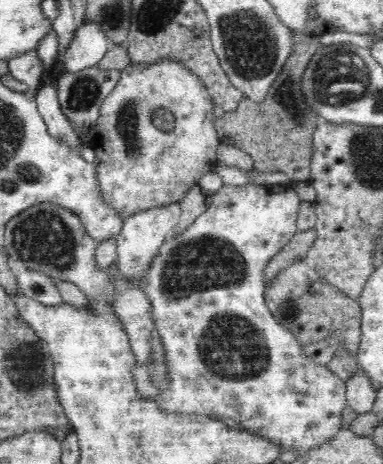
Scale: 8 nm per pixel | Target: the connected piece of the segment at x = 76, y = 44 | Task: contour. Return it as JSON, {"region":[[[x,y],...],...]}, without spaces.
{"region":[[[84,21],[75,31],[75,36],[65,52],[64,71],[77,74],[81,69],[98,65],[105,56],[109,44],[107,35],[97,23]]]}

